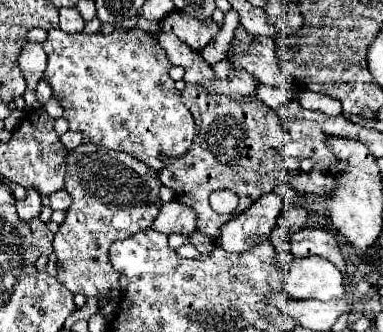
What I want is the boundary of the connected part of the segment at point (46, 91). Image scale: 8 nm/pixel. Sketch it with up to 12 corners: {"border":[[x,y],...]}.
{"border":[[44,78],[38,80],[34,92],[40,104],[52,98],[52,88]]}

